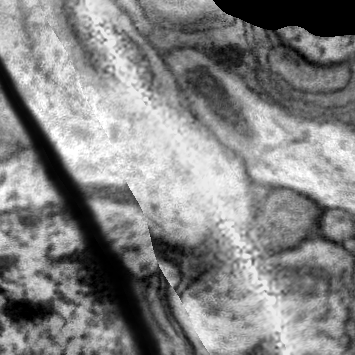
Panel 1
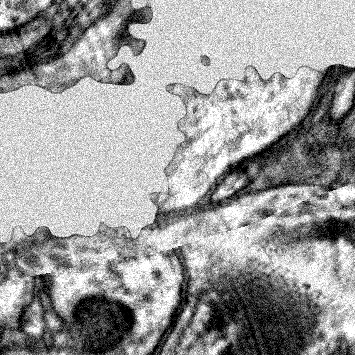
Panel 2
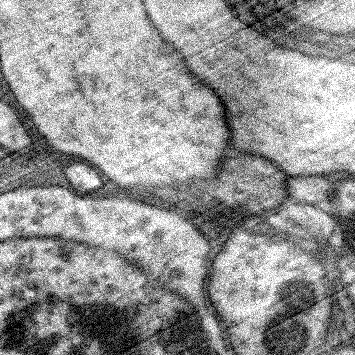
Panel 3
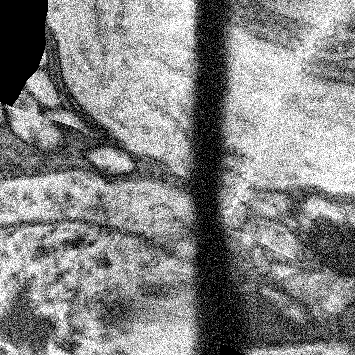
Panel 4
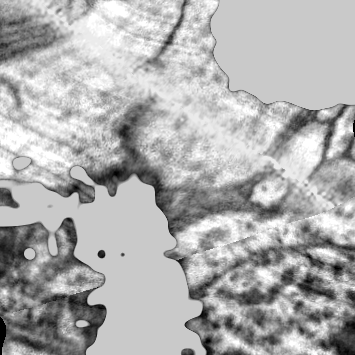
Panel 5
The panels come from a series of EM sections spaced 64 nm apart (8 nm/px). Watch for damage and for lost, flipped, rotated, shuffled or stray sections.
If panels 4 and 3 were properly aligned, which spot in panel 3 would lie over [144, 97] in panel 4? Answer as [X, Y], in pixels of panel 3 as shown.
[83, 96]

